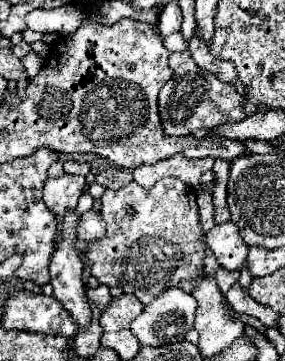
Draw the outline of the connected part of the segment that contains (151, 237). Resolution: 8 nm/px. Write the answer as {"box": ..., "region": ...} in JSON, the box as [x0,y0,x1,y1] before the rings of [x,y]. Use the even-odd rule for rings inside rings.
{"box":[83,177,205,305],"region":[[[173,177],[161,179],[151,189],[145,189],[135,181],[117,191],[107,189],[101,197],[103,203],[101,215],[107,223],[107,233],[97,241],[87,243],[87,251],[83,253],[85,261],[91,267],[91,275],[97,277],[99,283],[107,287],[121,287],[125,293],[133,293],[143,305],[151,303],[157,295],[161,295],[169,287],[179,287],[191,293],[191,279],[193,275],[197,275],[197,271],[203,271],[205,257],[203,233],[199,225],[195,199],[197,193]]]}

